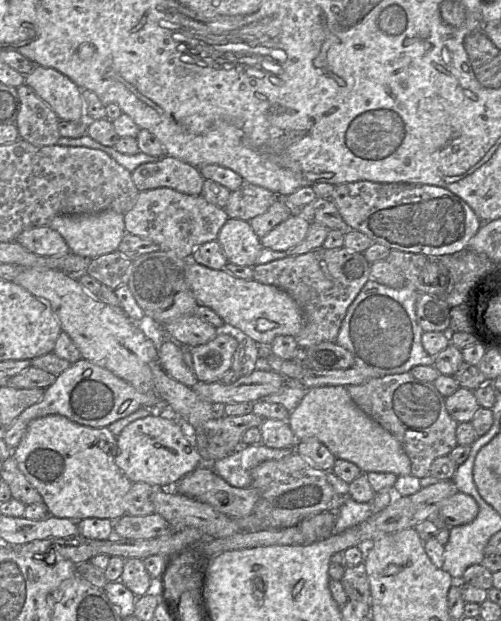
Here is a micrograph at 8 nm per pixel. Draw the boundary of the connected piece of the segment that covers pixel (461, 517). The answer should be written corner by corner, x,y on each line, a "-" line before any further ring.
458,491
443,502
437,516
451,528
471,523
478,512
479,507
475,499

